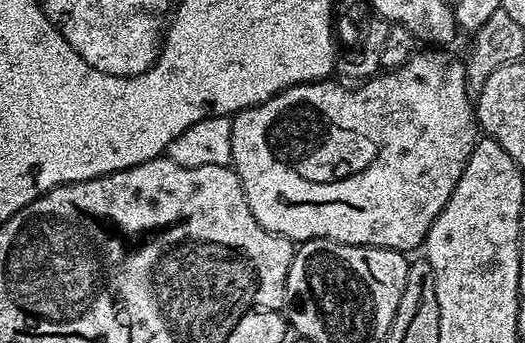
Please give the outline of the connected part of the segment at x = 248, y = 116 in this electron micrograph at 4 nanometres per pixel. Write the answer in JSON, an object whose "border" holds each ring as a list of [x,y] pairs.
{"border":[[[445,49],[418,50],[402,67],[395,67],[378,73],[353,88],[344,87],[334,81],[318,81],[316,83],[296,83],[294,87],[283,89],[275,97],[263,101],[257,107],[248,107],[232,116],[231,153],[232,168],[241,178],[243,193],[247,197],[247,205],[251,205],[251,213],[255,213],[255,221],[263,225],[272,235],[281,235],[284,239],[304,241],[307,239],[330,239],[347,245],[360,247],[382,247],[392,251],[410,253],[422,246],[441,210],[447,205],[451,193],[455,193],[455,185],[459,185],[459,177],[471,157],[473,147],[479,138],[479,128],[475,118],[475,103],[467,95],[465,80],[465,63],[455,56],[448,55]]]}

